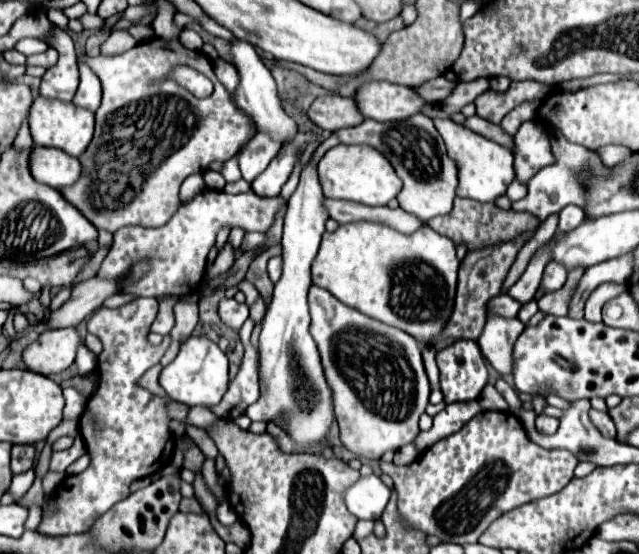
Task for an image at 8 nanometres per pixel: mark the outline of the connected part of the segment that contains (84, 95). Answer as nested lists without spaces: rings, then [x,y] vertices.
[[[80,64],[80,86],[72,102],[80,108],[88,108],[96,112],[96,108],[100,106],[100,96],[102,96],[102,88],[100,88],[98,76],[86,64]]]

